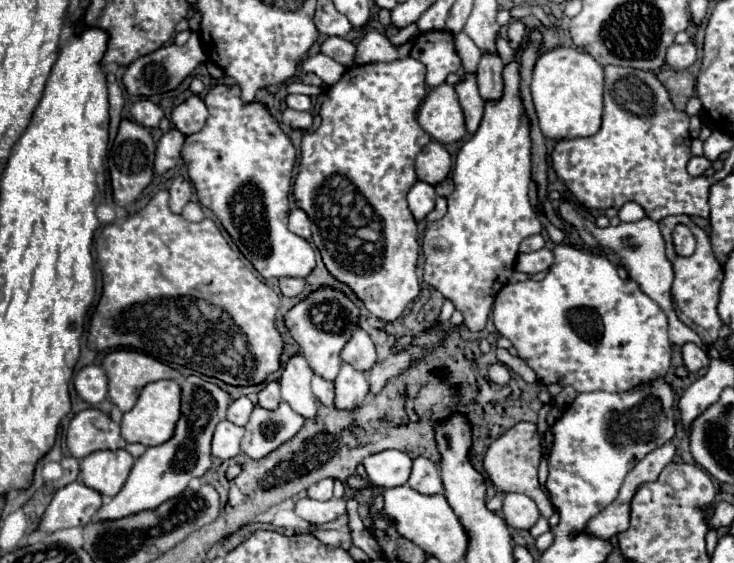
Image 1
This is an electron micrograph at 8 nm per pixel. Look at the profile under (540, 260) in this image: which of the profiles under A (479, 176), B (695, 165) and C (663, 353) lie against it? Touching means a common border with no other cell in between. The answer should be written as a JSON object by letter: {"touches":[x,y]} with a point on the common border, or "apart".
{"A":{"touches":[515,261]},"B":"apart","C":{"touches":[553,260]}}

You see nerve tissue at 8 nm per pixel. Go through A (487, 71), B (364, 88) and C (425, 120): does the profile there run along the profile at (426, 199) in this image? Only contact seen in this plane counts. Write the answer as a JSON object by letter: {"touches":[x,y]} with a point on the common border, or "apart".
{"A":"apart","B":{"touches":[407,202]},"C":"apart"}

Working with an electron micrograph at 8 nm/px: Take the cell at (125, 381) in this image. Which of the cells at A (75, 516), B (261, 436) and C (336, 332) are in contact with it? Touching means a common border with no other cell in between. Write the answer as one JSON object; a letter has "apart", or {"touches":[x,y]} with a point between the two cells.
{"A":"apart","B":"apart","C":"apart"}

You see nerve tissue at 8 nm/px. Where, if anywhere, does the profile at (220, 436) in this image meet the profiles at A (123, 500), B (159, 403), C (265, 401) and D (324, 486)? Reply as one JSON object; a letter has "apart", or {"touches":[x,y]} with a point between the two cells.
{"A":{"touches":[212,437]},"B":"apart","C":"apart","D":"apart"}

